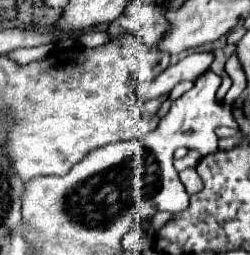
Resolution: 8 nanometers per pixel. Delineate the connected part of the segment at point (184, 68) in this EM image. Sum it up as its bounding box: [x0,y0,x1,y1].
[147,52,215,98]

